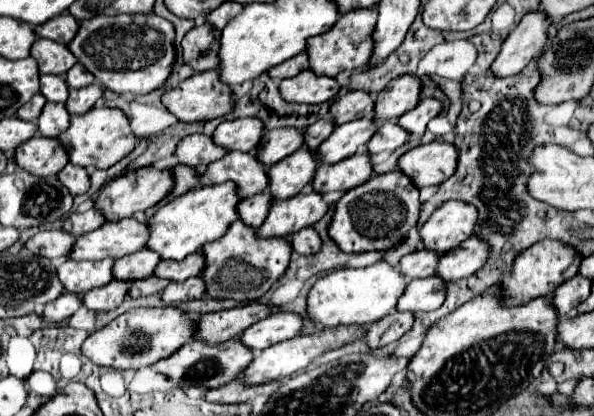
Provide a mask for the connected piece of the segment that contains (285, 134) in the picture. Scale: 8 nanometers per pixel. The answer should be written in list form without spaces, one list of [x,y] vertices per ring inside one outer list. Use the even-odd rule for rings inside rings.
[[[293,127],[273,129],[263,139],[259,153],[257,153],[257,161],[265,167],[271,167],[301,147],[303,147],[303,133],[301,131],[297,131]]]

